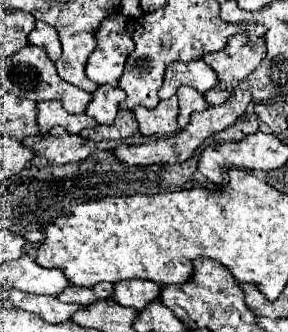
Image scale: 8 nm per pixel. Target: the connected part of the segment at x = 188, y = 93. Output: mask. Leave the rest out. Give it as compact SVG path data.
M181 86L177 90L177 98L179 98L179 116L177 116L177 122L179 122L179 128L185 128L187 122L189 122L189 116L193 112L201 112L205 108L209 108L209 104L205 102L203 94L199 94L197 90L189 88L189 86Z

